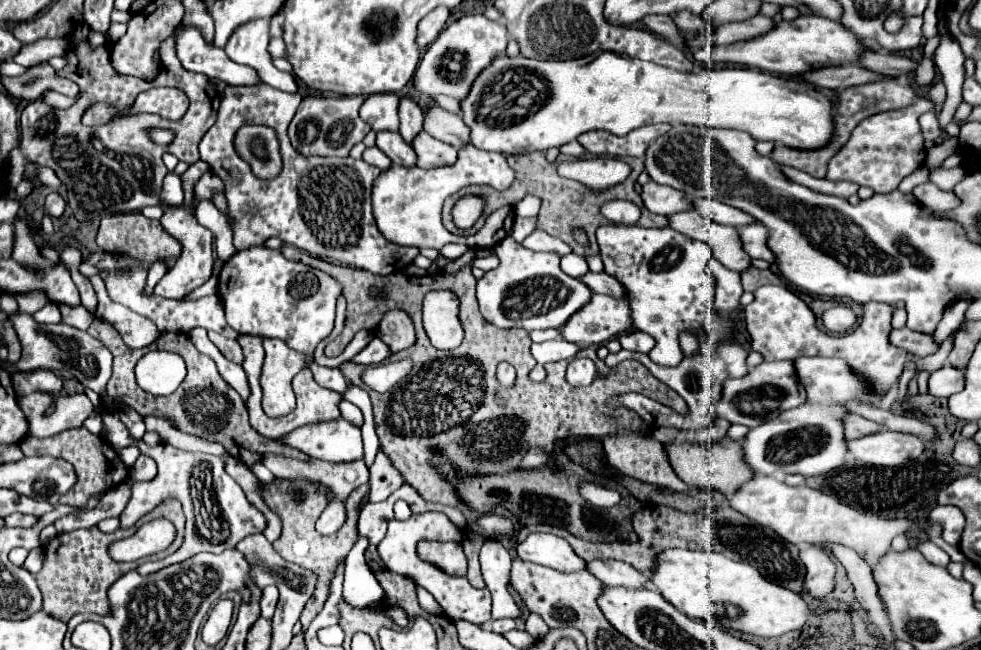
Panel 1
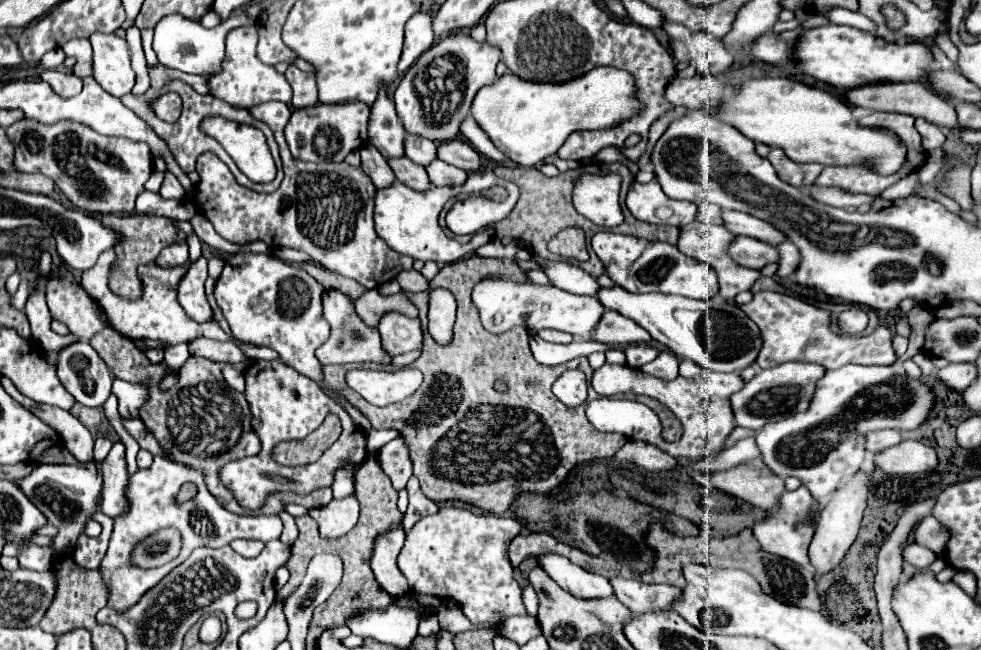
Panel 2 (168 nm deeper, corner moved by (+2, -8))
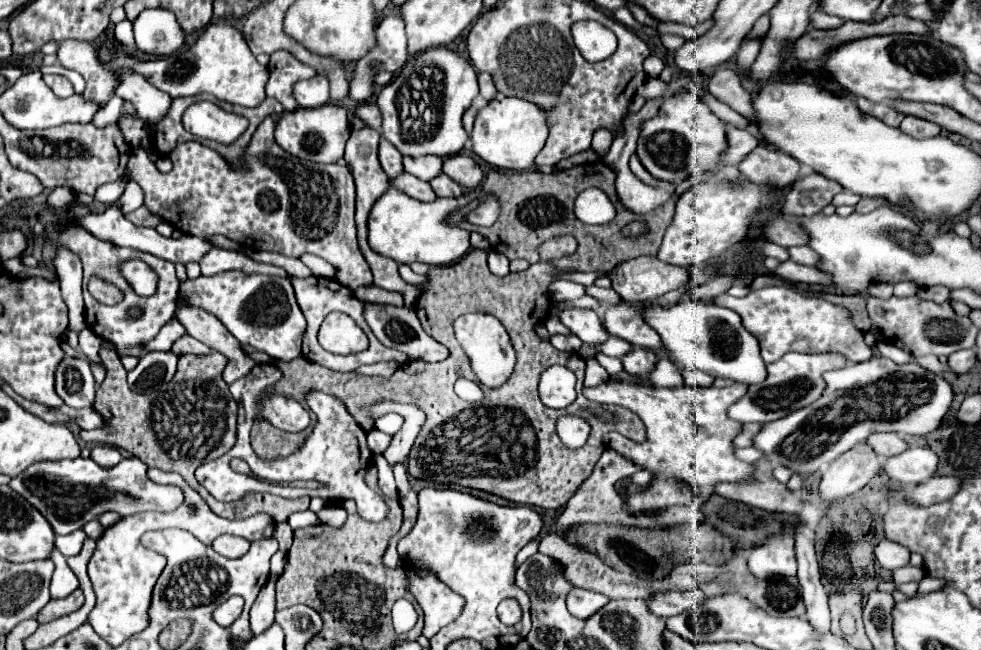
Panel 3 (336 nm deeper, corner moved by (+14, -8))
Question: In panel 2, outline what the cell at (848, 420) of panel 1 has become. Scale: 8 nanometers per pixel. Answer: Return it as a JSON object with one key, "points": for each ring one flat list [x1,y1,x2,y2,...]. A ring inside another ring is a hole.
{"points":[[878,430,878,432,866,434,866,450,870,450,872,454,882,452,884,448,896,446,900,442,902,442,902,438,900,438,898,430]]}

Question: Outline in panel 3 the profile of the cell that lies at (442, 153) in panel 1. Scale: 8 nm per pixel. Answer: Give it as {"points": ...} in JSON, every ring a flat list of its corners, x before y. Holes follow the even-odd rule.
{"points":[[444,172,442,174,438,174,436,178,432,178,430,182,428,182,430,186,432,186,432,190,436,192,436,196,462,196,462,188,450,178,450,176,446,176]]}

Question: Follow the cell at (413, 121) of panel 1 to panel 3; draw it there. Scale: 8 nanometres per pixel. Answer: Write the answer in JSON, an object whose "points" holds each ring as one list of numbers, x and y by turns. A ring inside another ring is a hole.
{"points":[[404,156,404,170,418,176,420,180,432,180,432,176,438,176,442,172,442,160,436,156]]}

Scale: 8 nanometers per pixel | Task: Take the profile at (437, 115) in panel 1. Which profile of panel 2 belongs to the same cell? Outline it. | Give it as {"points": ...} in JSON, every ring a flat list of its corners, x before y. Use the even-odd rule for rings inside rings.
{"points":[[452,140,452,142,442,142,438,146,438,158,446,164,452,164,464,172,476,172,482,168,480,154,464,140]]}

